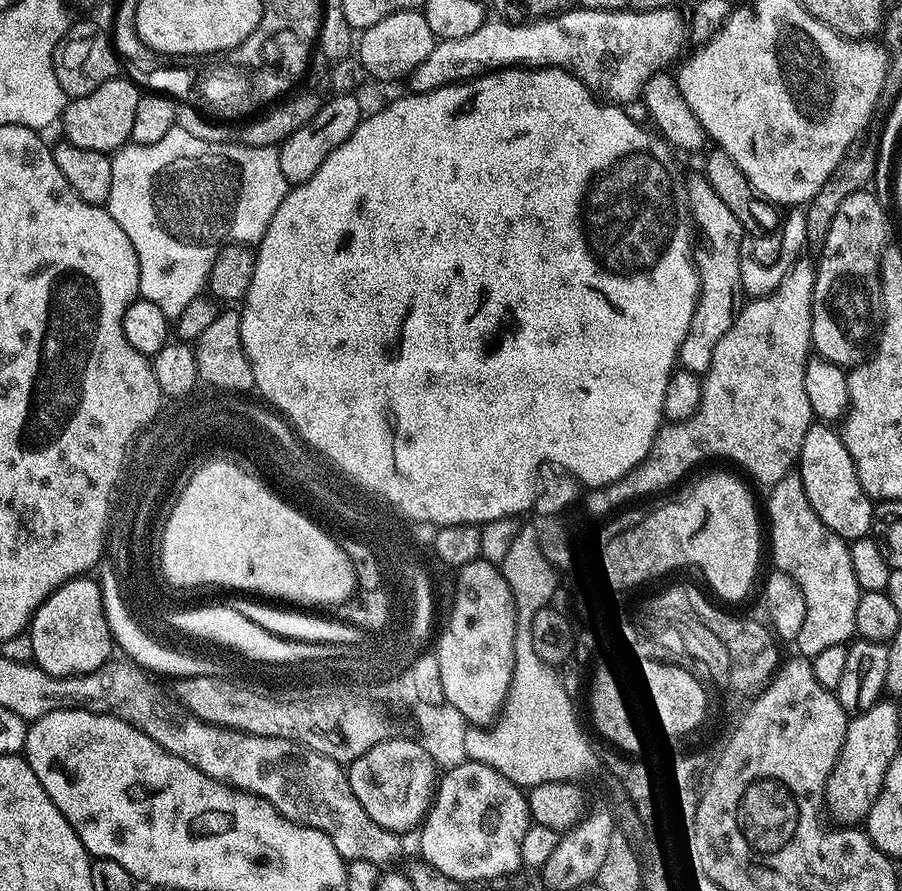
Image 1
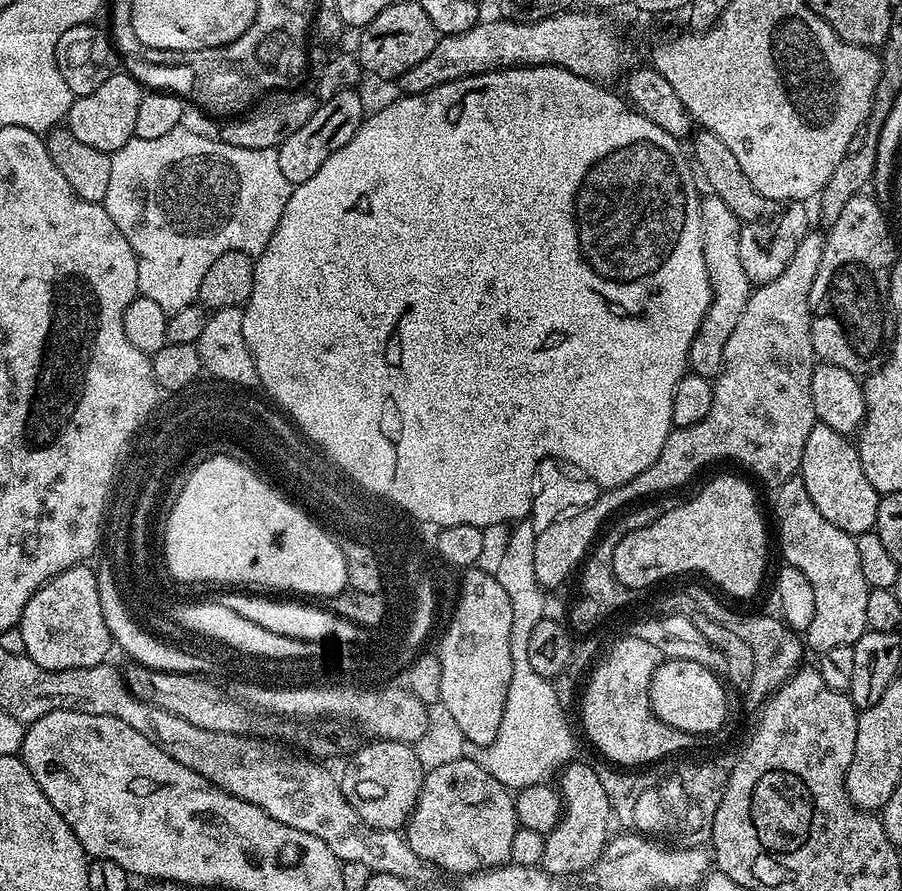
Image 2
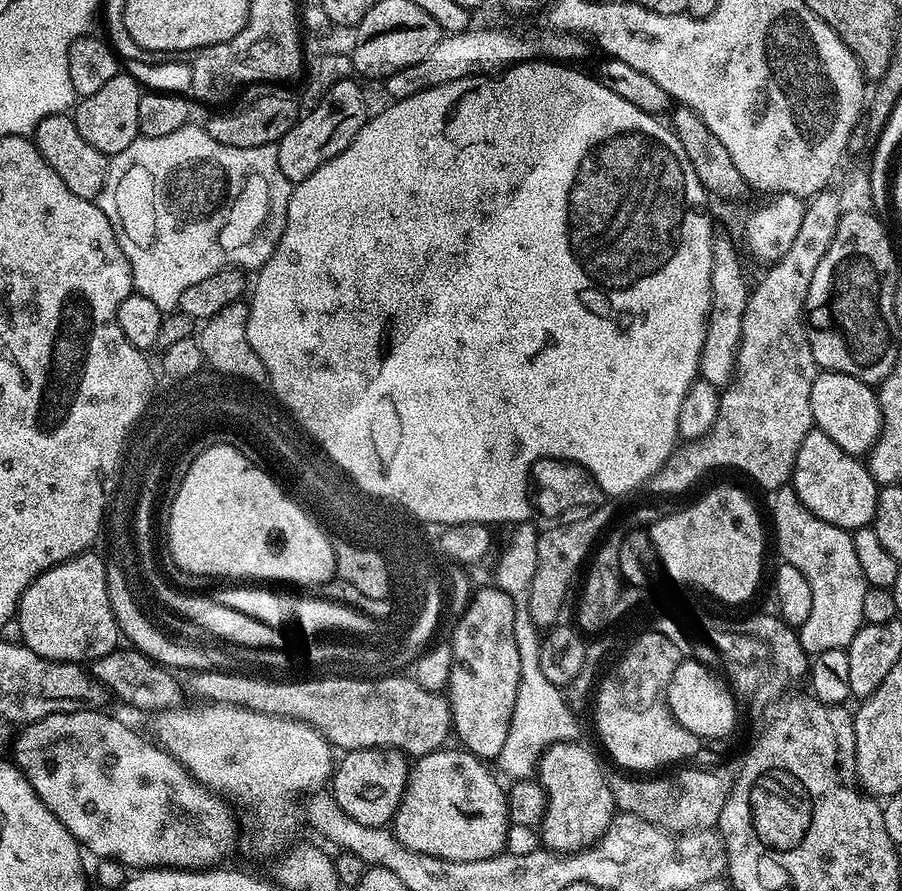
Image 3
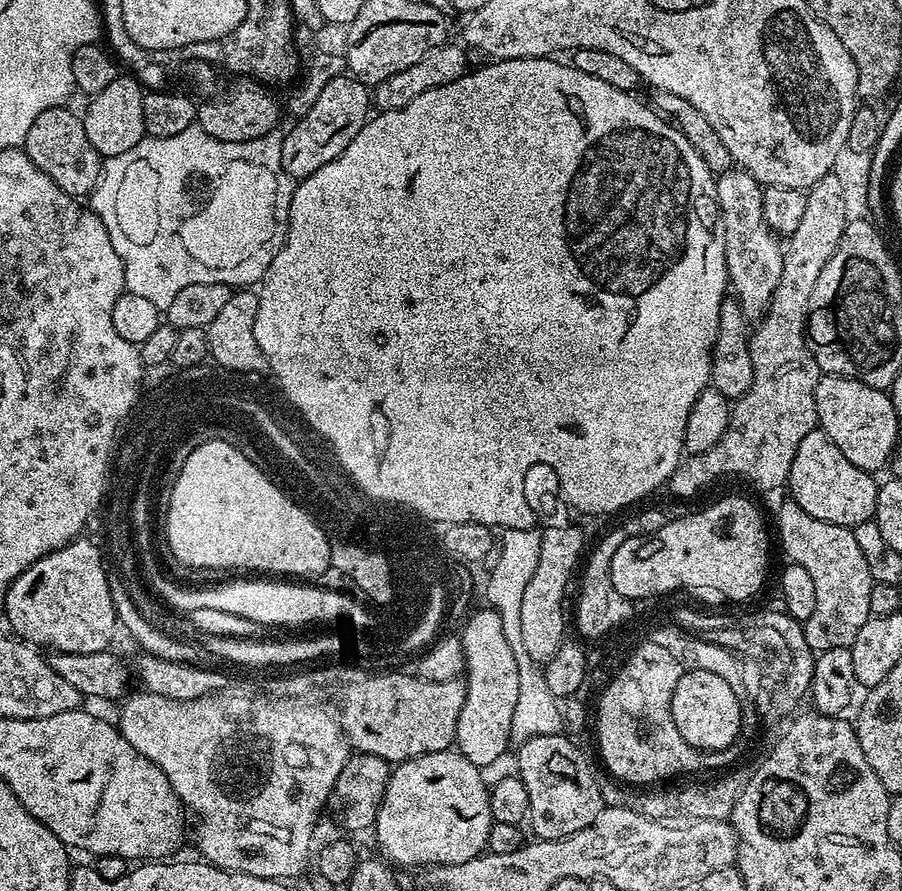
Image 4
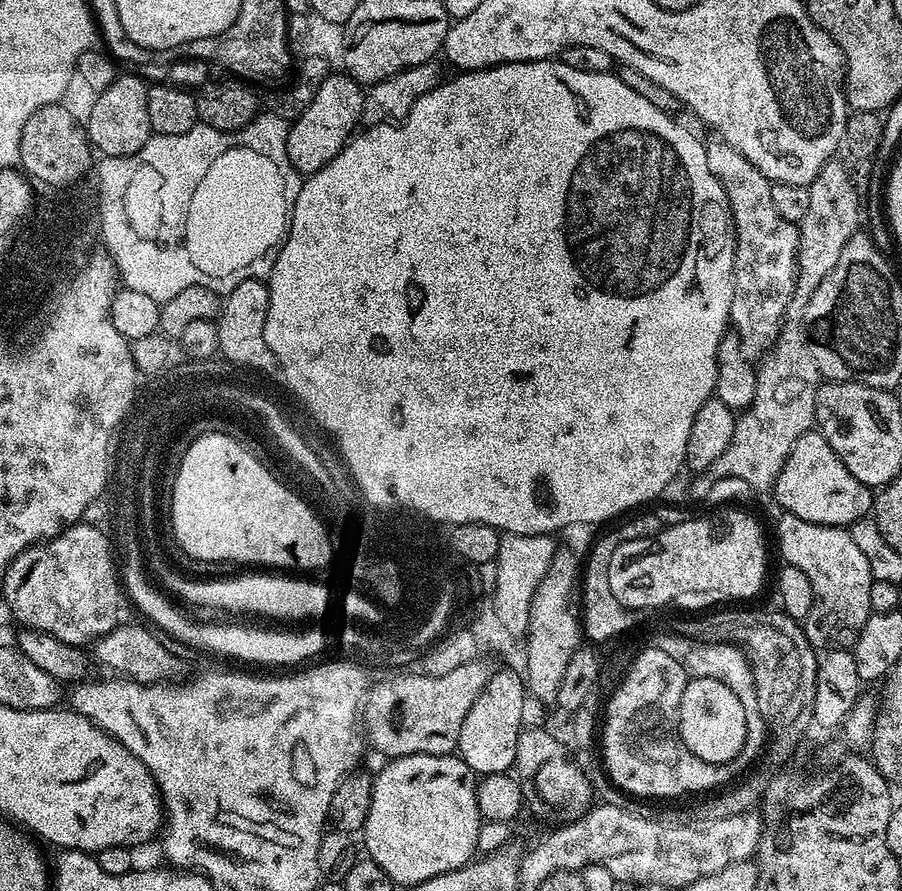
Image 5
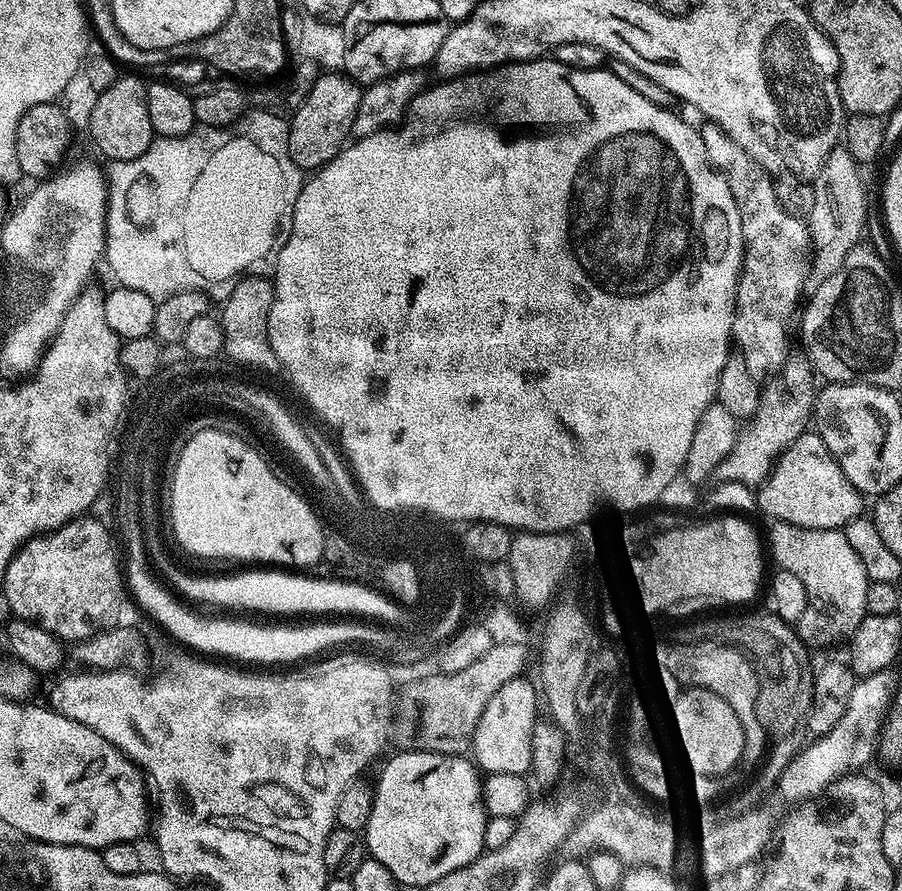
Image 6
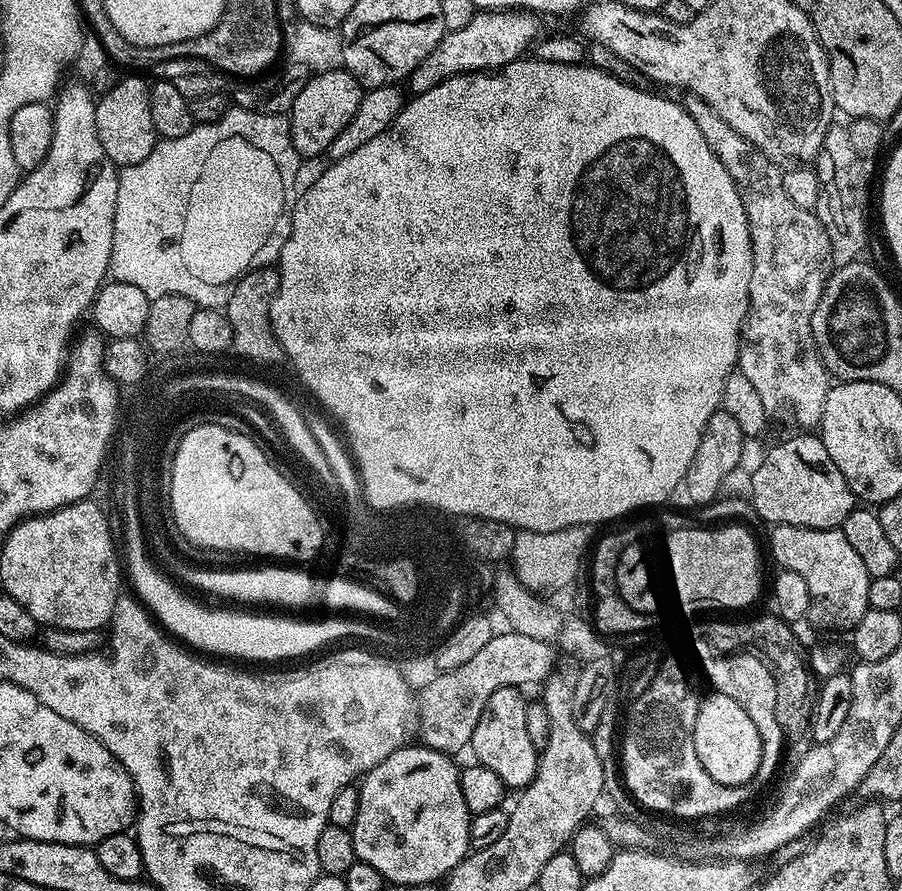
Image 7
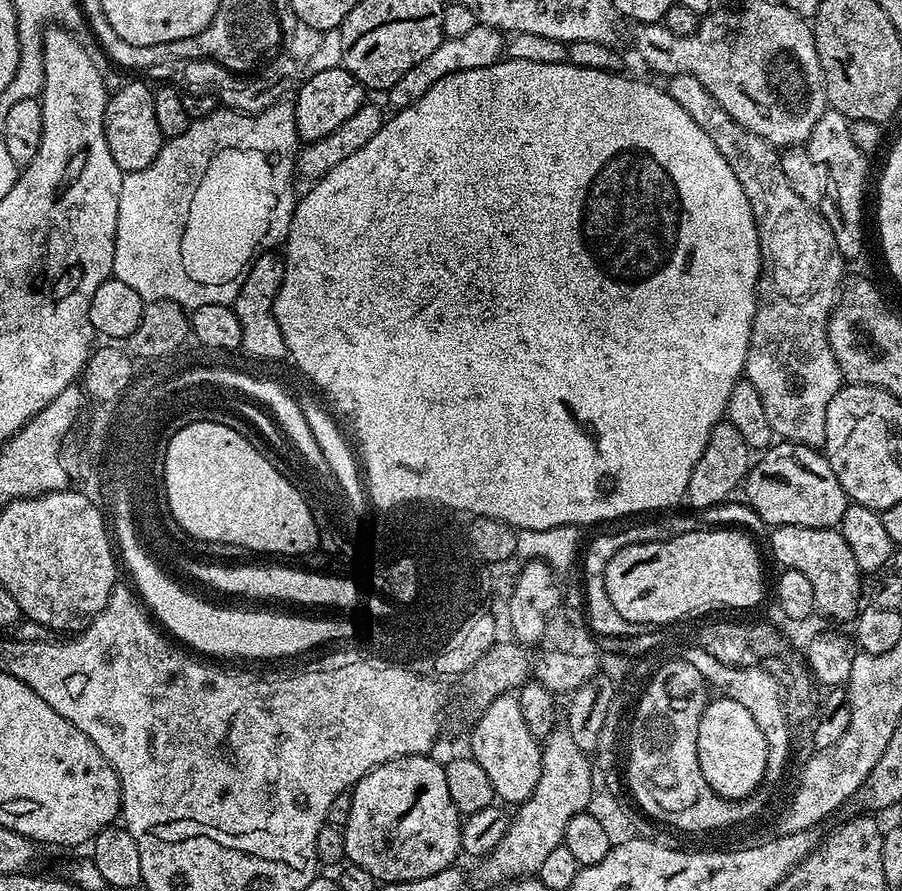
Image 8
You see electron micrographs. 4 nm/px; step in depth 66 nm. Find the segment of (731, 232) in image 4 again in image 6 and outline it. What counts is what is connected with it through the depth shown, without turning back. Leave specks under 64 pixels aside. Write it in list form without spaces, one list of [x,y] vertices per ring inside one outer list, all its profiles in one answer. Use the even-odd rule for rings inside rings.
[[[711,122],[701,125],[698,131],[706,146],[708,160],[713,168],[724,173],[730,194],[734,194],[734,202],[742,218],[744,266],[740,269],[740,282],[736,287],[736,313],[732,323],[734,348],[746,362],[746,370],[750,370],[756,380],[764,382],[767,381],[767,376],[774,375],[788,360],[788,327],[791,324],[793,327],[797,319],[805,295],[804,283],[809,283],[810,280],[810,257],[814,252],[812,234],[801,217],[787,212],[780,205],[778,194],[774,192],[773,173],[767,172],[762,162],[754,162],[754,158],[750,158],[750,154],[746,154],[746,150],[742,150],[742,146],[738,146],[738,142],[734,142],[734,138],[730,138],[730,134],[726,134],[718,125]]]

